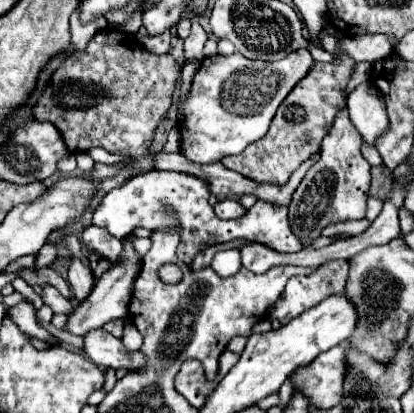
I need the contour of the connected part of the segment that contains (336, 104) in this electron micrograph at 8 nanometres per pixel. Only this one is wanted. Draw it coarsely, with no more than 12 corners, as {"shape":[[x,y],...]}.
{"shape":[[315,61],[267,135],[221,163],[287,183],[345,107],[355,61]]}

